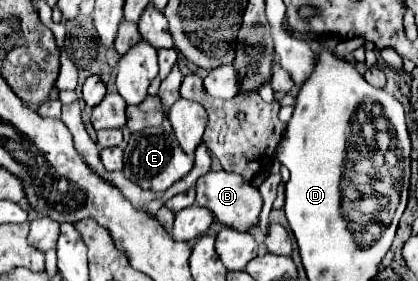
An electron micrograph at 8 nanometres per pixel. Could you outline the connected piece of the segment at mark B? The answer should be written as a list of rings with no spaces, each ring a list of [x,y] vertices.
[[[210,171],[196,183],[196,203],[200,207],[206,207],[214,213],[214,217],[236,231],[248,233],[250,227],[258,223],[260,211],[262,211],[262,197],[258,189],[254,189],[248,181],[244,181],[240,175],[228,173],[228,171]]]

